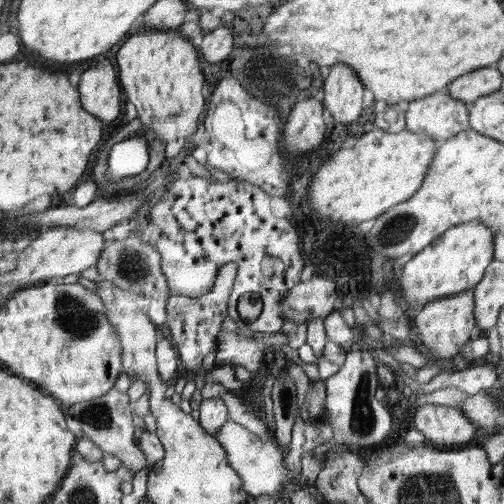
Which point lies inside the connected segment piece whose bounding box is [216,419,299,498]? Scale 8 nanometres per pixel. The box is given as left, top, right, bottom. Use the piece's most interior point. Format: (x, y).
(259, 462)

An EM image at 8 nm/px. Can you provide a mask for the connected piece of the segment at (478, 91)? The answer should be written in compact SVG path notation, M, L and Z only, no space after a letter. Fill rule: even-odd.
M484 67L457 77L445 86L443 92L449 93L454 99L459 99L459 102L465 104L469 102L472 105L479 97L495 93L501 82L502 74L495 67Z

